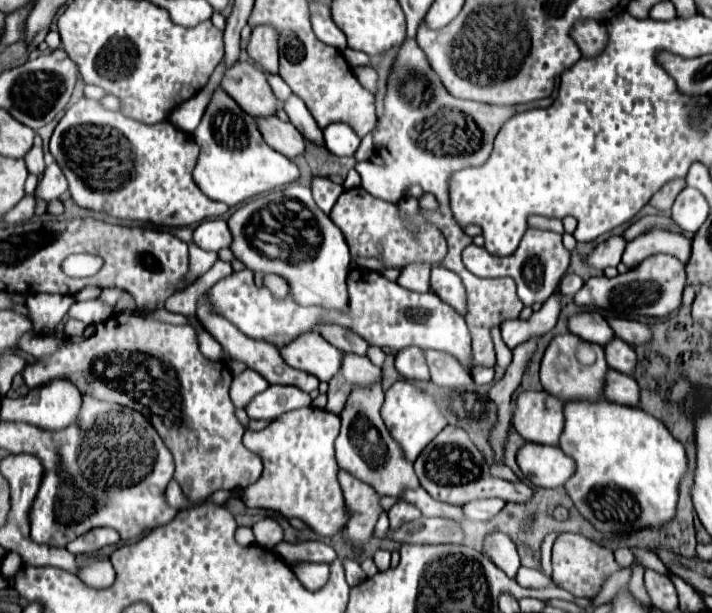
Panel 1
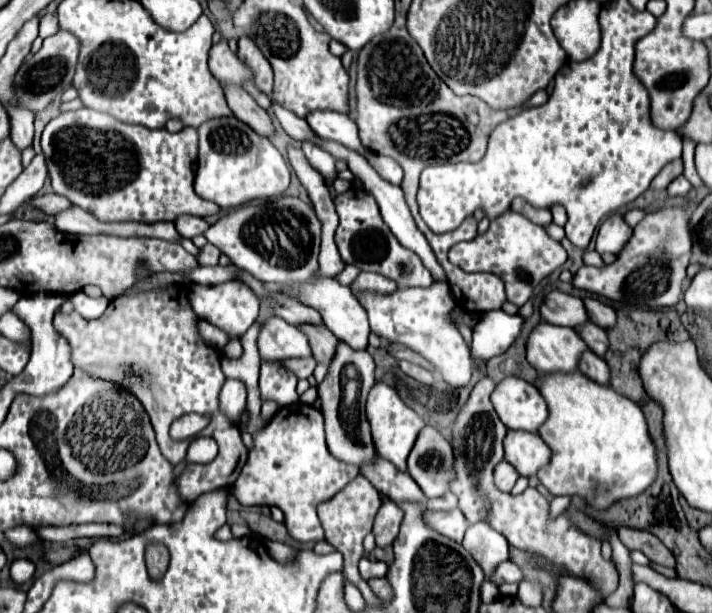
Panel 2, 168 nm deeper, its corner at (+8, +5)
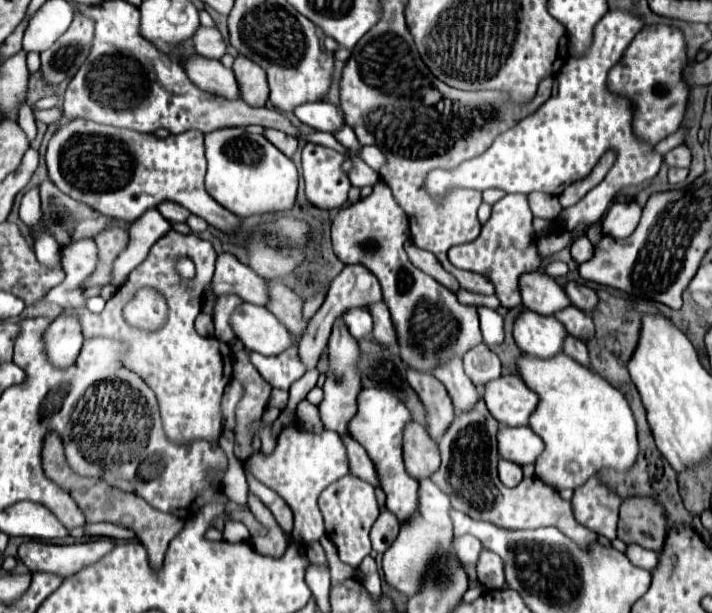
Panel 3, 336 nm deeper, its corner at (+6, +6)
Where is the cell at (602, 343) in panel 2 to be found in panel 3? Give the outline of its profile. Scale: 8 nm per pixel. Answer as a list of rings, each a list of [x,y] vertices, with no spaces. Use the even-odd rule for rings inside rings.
[[[573,305],[561,309],[559,313],[555,313],[555,317],[561,321],[561,325],[567,329],[567,333],[577,339],[587,341],[587,339],[591,339],[591,333],[595,333],[591,317]]]

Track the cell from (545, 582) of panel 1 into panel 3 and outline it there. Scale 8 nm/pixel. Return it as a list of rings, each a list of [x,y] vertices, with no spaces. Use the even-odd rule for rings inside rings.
[[[481,551],[477,559],[477,579],[487,587],[487,589],[501,589],[505,585],[503,577],[503,563],[499,557],[491,551]]]

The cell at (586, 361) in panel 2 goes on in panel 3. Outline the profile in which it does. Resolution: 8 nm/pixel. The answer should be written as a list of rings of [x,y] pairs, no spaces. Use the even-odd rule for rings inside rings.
[[[567,335],[565,341],[563,341],[563,353],[569,355],[571,359],[575,359],[577,363],[585,365],[585,367],[589,365],[589,351],[587,351],[585,343],[575,339],[575,337],[571,337],[571,335]]]

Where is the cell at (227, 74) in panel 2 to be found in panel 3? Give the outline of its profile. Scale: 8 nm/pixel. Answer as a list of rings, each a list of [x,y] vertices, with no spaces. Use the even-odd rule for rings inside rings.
[[[199,25],[199,29],[193,33],[193,47],[199,55],[209,59],[219,59],[221,55],[225,55],[225,41],[217,27]]]

